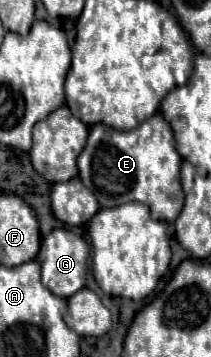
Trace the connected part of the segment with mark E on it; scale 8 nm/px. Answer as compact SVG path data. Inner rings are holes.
M156 113L134 131L112 131L106 125L92 125L88 143L78 157L78 175L82 183L98 197L100 207L118 207L122 203L144 203L150 207L154 221L174 223L184 199L180 187L180 163L174 133L166 119Z

